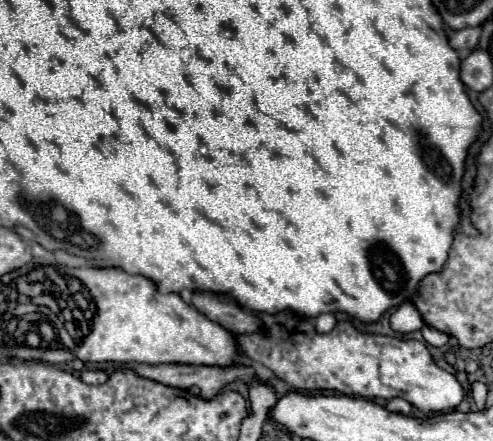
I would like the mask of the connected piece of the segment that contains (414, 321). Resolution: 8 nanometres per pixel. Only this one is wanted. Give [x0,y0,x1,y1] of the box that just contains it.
[390,302,424,334]

